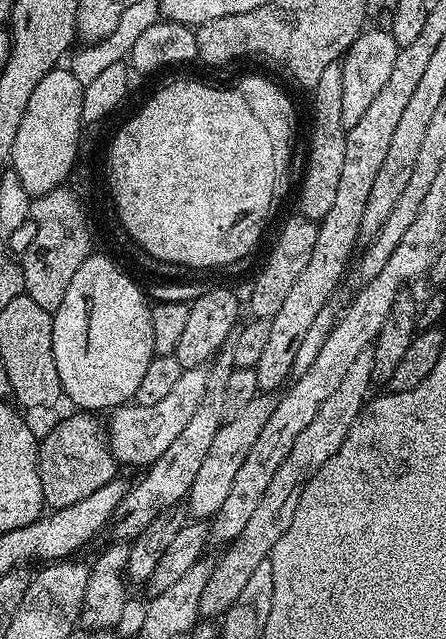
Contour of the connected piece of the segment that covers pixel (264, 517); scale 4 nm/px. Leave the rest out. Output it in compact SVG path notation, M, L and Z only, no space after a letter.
M371 349L358 352L358 357L350 363L350 369L338 383L338 388L326 398L322 408L318 408L314 420L310 420L310 424L302 428L302 432L298 434L298 440L294 440L294 448L290 448L286 460L282 460L278 472L274 472L274 480L270 480L270 485L266 488L258 509L246 523L246 528L242 528L236 541L223 551L224 556L219 561L215 561L212 575L206 584L206 592L200 601L201 615L224 615L230 608L230 604L238 600L243 586L247 584L251 574L258 569L258 564L269 561L274 544L282 540L282 532L286 532L290 524L294 524L294 512L298 512L298 500L302 496L305 484L328 463L330 456L334 456L338 448L342 448L342 440L346 440L350 428L356 423L356 417L369 397L368 389L373 389L373 372L374 356Z

